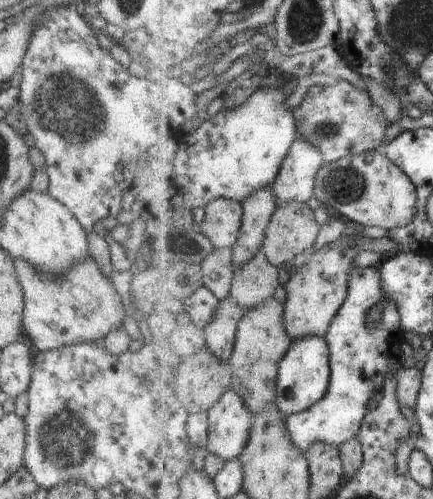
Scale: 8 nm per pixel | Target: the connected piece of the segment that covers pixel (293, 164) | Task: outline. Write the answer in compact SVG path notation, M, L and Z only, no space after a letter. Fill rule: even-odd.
M298 133L292 151L284 161L282 172L273 186L279 205L292 201L308 203L315 197L316 178L326 164L324 153Z

